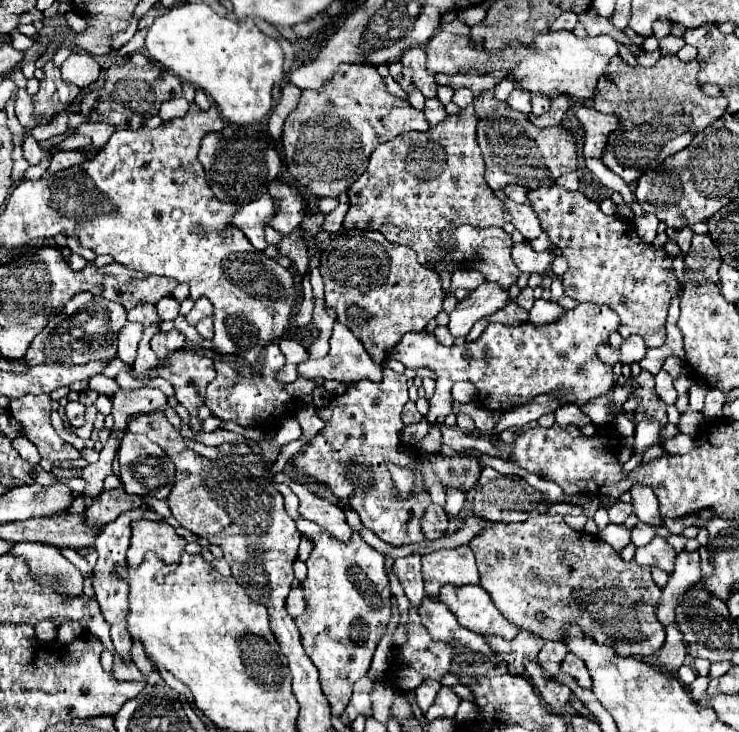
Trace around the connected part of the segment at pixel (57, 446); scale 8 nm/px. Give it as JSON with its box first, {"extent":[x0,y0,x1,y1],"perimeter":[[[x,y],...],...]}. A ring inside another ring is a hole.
{"extent":[10,395,80,463],"perimeter":[[[24,395],[12,399],[10,413],[24,427],[24,435],[36,445],[42,459],[58,463],[80,457],[80,451],[64,443],[50,425],[50,395]]]}

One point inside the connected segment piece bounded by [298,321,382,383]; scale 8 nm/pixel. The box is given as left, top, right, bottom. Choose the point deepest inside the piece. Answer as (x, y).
(347, 361)

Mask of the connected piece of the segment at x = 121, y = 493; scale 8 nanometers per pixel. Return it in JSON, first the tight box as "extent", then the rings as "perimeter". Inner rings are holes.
{"extent":[86,487,146,527],"perimeter":[[[122,487],[120,489],[112,489],[112,491],[102,491],[96,501],[86,509],[88,515],[88,525],[90,527],[104,527],[106,523],[114,521],[120,513],[128,511],[128,509],[140,509],[146,507],[146,499],[138,497],[138,495],[128,495]]]}

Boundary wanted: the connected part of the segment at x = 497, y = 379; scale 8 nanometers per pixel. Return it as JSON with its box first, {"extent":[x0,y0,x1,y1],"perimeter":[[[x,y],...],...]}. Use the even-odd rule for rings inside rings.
{"extent":[388,303,618,411],"perimeter":[[[580,303],[576,309],[568,311],[564,317],[560,317],[554,323],[548,325],[532,325],[532,323],[522,323],[522,325],[500,325],[500,323],[490,323],[488,329],[480,335],[480,339],[464,345],[452,345],[446,347],[436,341],[434,333],[422,331],[422,333],[406,333],[400,339],[400,345],[388,353],[388,359],[400,361],[406,368],[418,369],[428,367],[438,375],[436,387],[446,387],[448,383],[456,381],[472,381],[478,387],[478,399],[480,403],[490,409],[490,411],[502,411],[506,407],[520,405],[524,401],[532,401],[536,395],[560,389],[568,395],[568,403],[584,405],[586,401],[608,393],[614,387],[614,375],[612,367],[604,365],[598,355],[596,347],[602,343],[608,343],[608,335],[612,329],[618,327],[618,317],[612,313],[608,307],[592,305],[592,303]]]}

